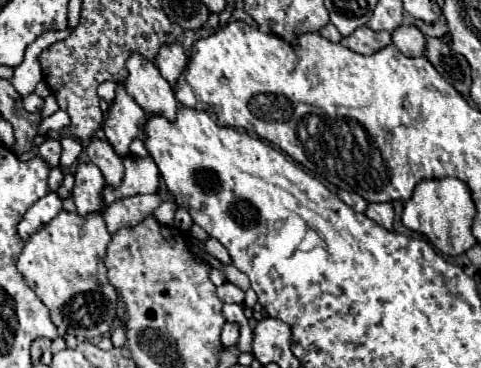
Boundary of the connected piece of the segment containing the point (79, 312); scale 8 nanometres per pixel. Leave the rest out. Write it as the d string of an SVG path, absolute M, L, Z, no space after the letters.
M65 209L27 239L17 259L17 271L45 303L51 321L61 335L71 333L85 341L109 333L117 307L117 293L109 285L107 269L103 265L109 241L111 233L107 231L101 213L81 217Z

